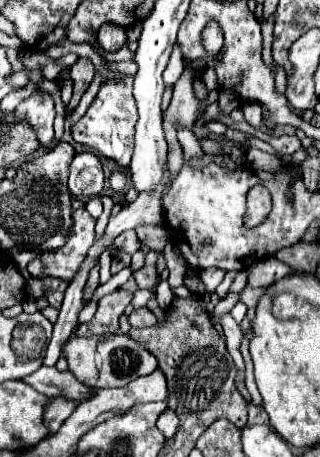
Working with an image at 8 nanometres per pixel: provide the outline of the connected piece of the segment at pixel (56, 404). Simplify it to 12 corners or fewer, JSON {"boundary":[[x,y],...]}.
{"boundary":[[51,398],[45,406],[45,426],[51,434],[79,402]]}

